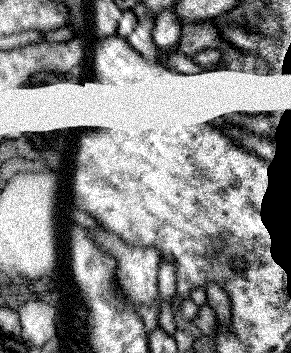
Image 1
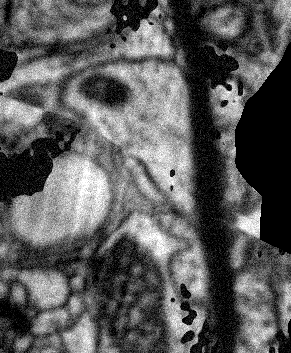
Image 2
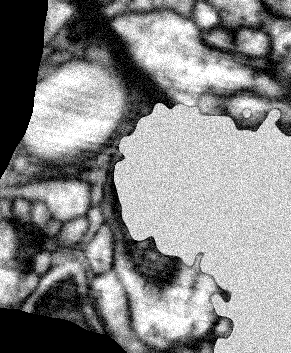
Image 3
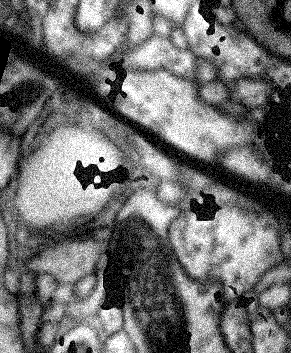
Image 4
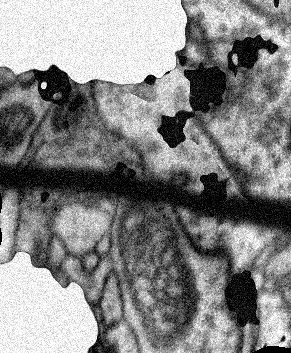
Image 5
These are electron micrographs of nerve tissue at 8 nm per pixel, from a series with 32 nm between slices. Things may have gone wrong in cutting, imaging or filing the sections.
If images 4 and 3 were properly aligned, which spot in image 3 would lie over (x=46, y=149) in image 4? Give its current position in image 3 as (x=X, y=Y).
(x=50, y=84)

